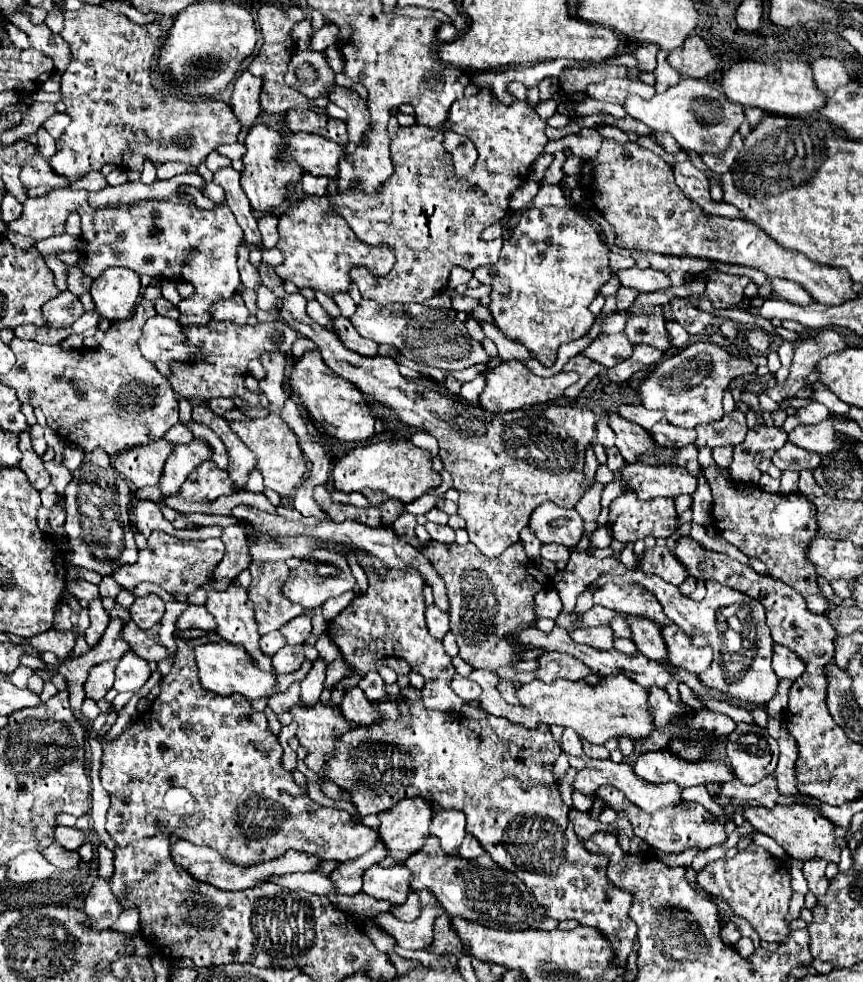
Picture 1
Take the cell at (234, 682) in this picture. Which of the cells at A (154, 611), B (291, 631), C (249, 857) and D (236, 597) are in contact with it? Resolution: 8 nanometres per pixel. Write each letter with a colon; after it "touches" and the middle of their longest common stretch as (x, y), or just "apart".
A: apart
B: apart
C: touches (212, 691)
D: touches (248, 656)

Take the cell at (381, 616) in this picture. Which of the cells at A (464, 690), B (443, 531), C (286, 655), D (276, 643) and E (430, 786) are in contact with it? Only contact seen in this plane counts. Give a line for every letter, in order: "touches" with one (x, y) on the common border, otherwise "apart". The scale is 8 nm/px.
A: touches (454, 691)
B: apart
C: apart
D: apart
E: touches (438, 710)

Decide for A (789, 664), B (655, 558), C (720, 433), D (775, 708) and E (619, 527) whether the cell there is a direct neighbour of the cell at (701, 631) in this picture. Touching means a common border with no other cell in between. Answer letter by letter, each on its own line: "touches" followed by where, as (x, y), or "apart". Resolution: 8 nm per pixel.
A: touches (772, 665)
B: touches (656, 576)
C: apart
D: touches (775, 691)
E: apart

